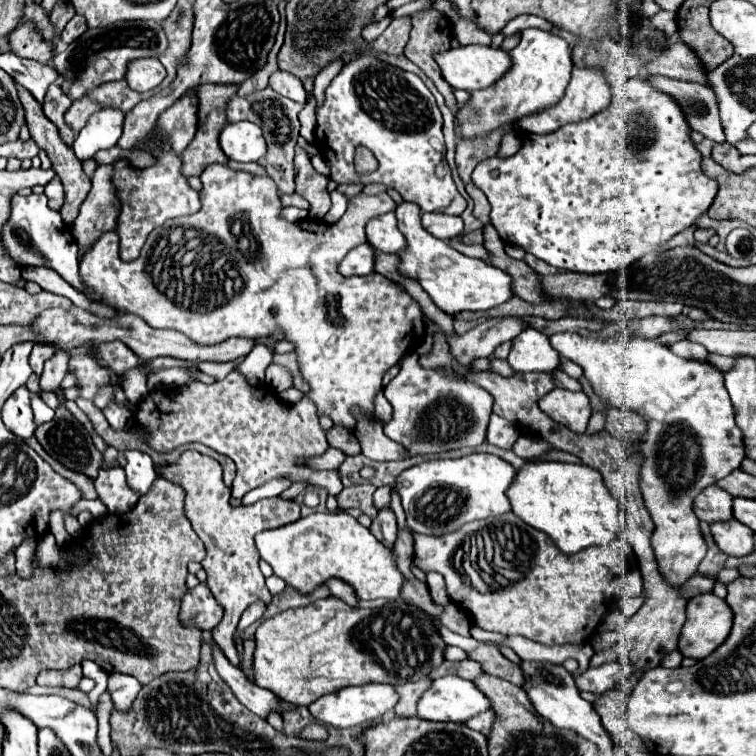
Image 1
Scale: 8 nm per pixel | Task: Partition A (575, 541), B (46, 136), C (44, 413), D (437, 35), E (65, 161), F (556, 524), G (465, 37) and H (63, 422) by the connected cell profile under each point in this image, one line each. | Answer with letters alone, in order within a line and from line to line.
A F
B E
C
D
G
H

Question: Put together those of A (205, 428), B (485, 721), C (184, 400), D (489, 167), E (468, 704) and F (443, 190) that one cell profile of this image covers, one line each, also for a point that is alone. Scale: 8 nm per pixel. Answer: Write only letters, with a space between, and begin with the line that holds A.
A C
B
D
E
F

